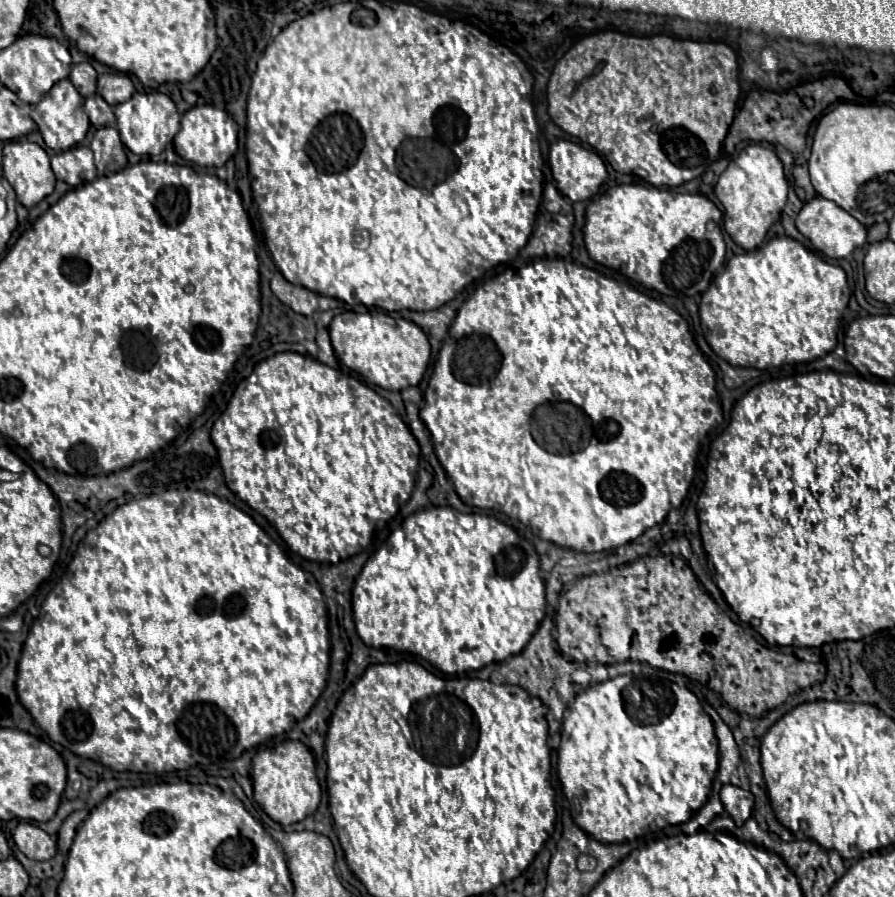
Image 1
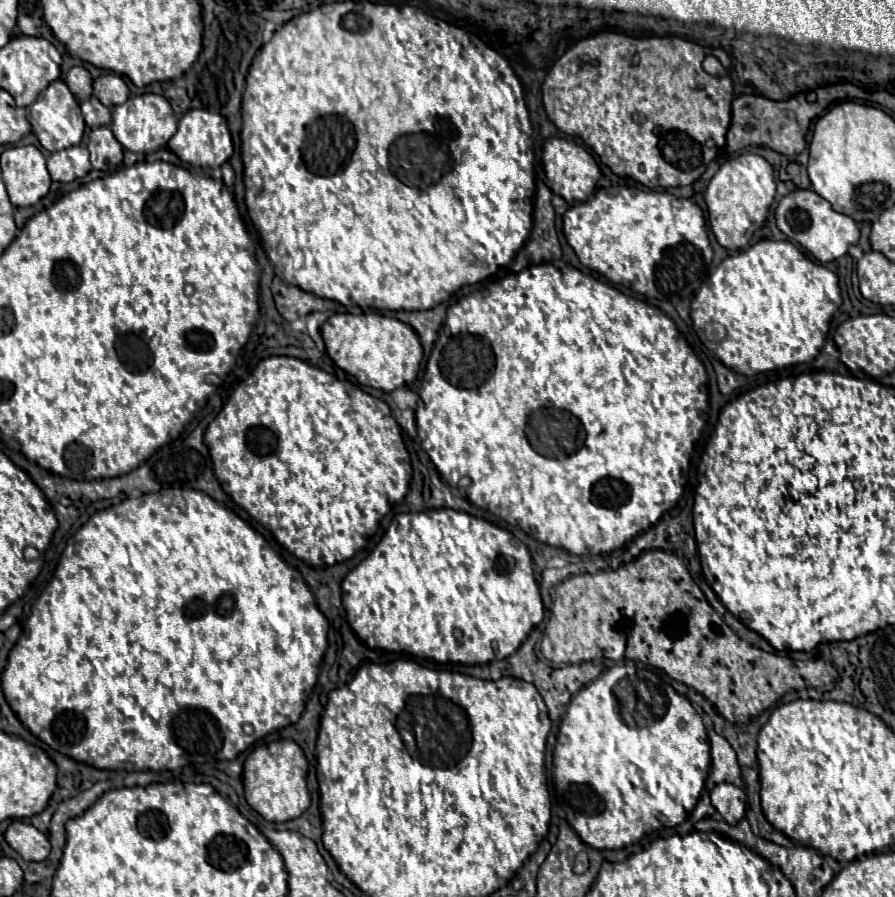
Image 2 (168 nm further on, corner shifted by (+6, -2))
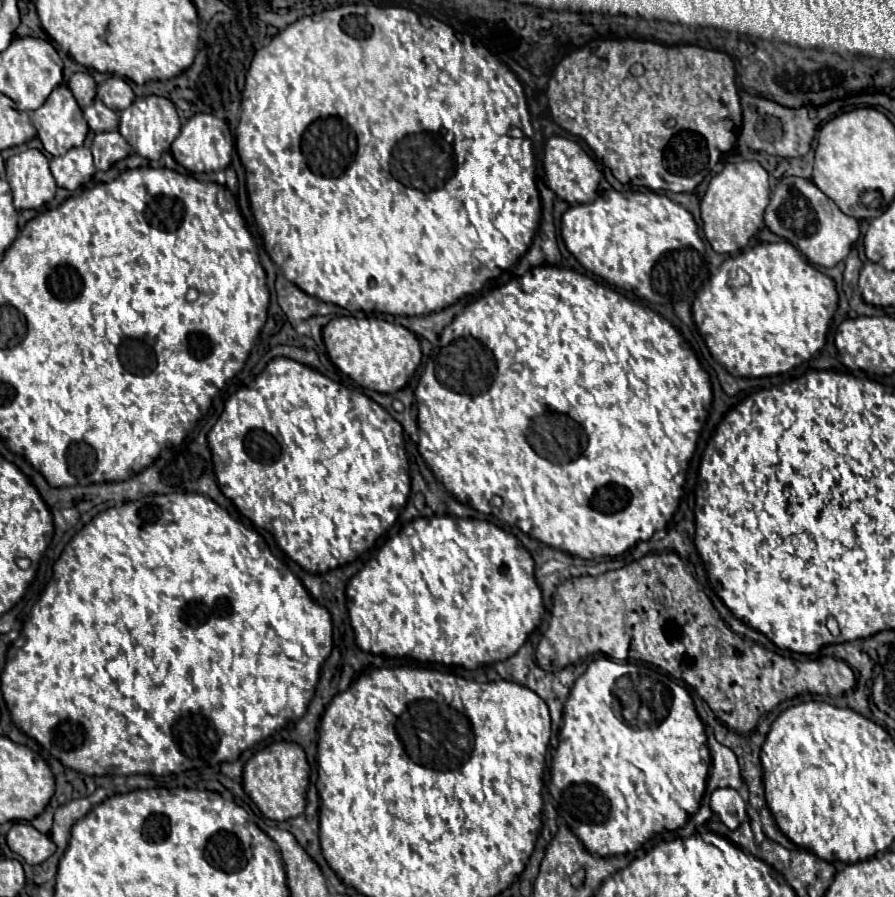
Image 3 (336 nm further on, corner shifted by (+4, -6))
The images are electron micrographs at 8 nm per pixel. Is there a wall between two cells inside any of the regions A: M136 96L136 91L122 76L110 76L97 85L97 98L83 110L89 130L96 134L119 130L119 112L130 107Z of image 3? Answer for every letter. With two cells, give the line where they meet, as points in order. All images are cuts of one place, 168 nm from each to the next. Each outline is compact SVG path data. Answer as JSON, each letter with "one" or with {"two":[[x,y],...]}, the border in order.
{"A":{"two":[[96,98],[107,106],[118,112]]}}

